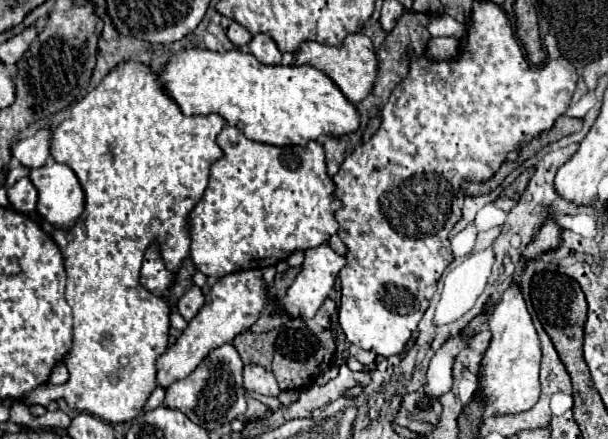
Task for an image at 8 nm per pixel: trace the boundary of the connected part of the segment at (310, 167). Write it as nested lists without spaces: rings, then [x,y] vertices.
[[[225,126],[217,136],[217,146],[223,150],[223,158],[211,164],[209,186],[189,214],[189,258],[199,272],[221,278],[239,270],[275,266],[295,250],[309,250],[325,244],[339,230],[335,210],[341,208],[341,202],[335,196],[335,182],[327,174],[323,144],[309,140],[307,148],[271,146],[249,140],[235,126]]]

